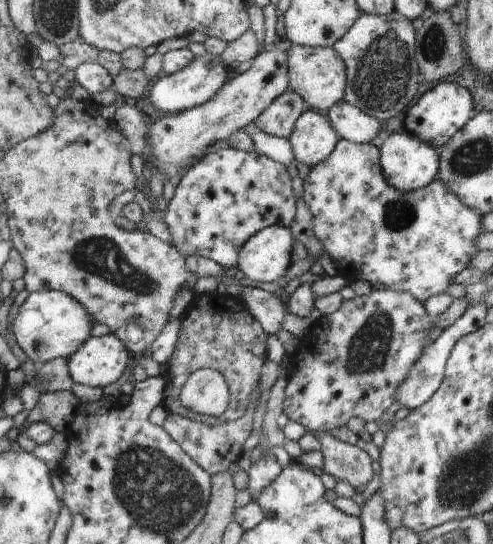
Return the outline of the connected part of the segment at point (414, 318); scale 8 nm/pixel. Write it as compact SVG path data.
M373 289L370 295L344 300L336 312L318 315L301 340L303 346L292 354L283 402L283 420L297 422L314 433L330 433L333 428L346 426L352 416L362 418L366 423L378 421L394 404L400 381L419 361L424 347L432 342L428 337L432 324L433 317L424 308L424 303L414 298L412 293L388 289Z

